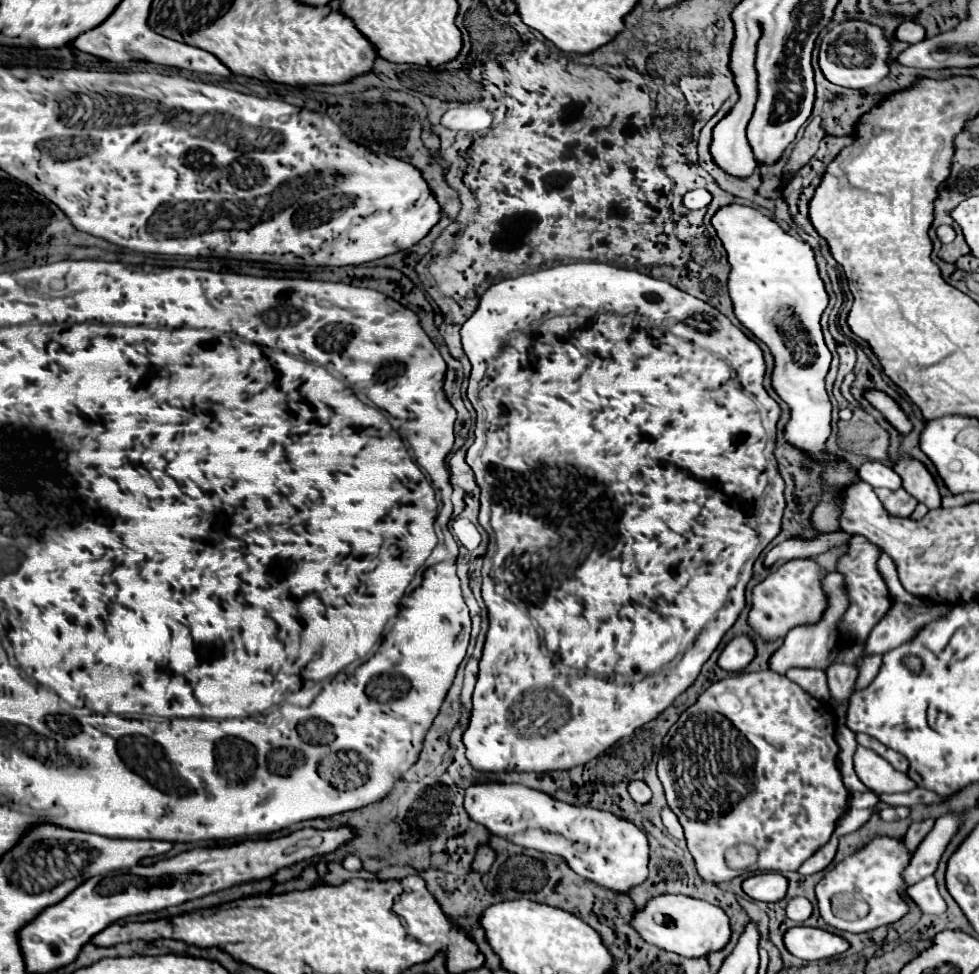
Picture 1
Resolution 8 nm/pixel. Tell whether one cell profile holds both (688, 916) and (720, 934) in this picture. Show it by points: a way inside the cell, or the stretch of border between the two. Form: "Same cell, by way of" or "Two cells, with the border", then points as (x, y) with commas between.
Same cell, by way of (719, 937)

